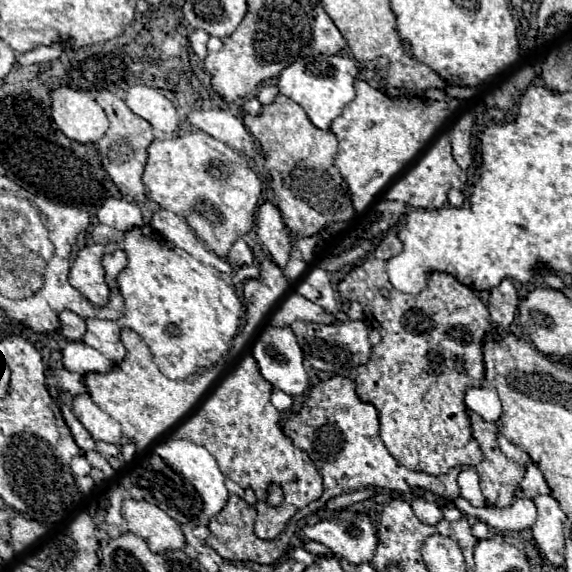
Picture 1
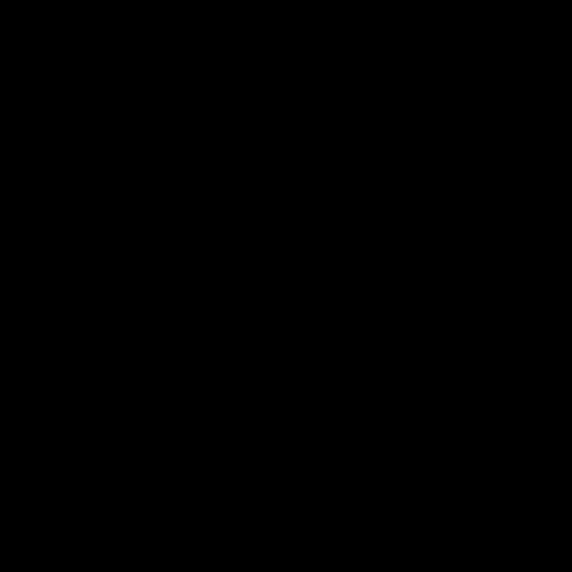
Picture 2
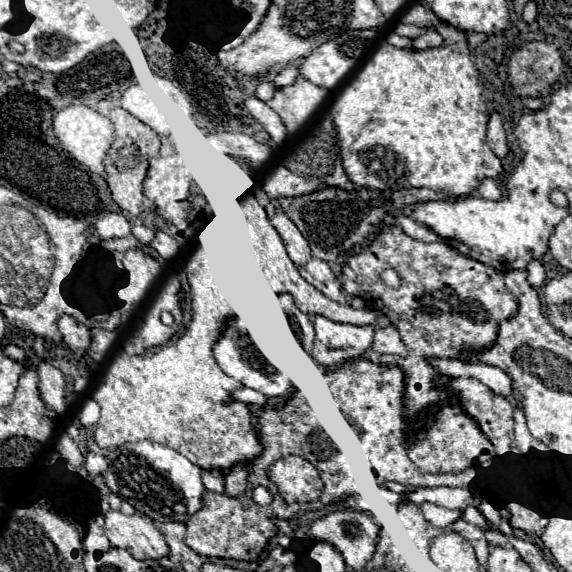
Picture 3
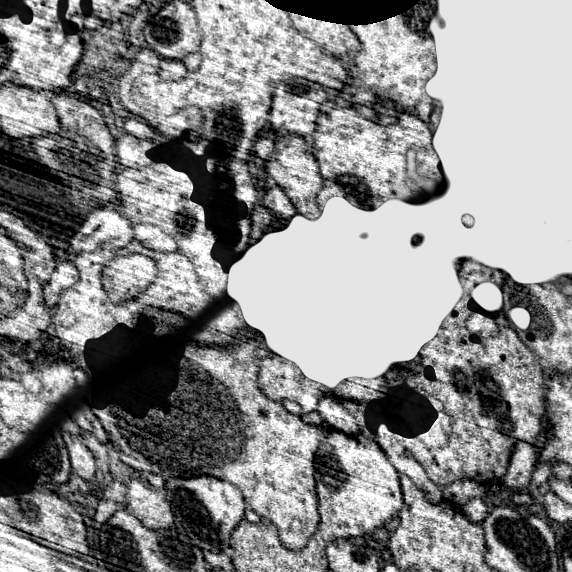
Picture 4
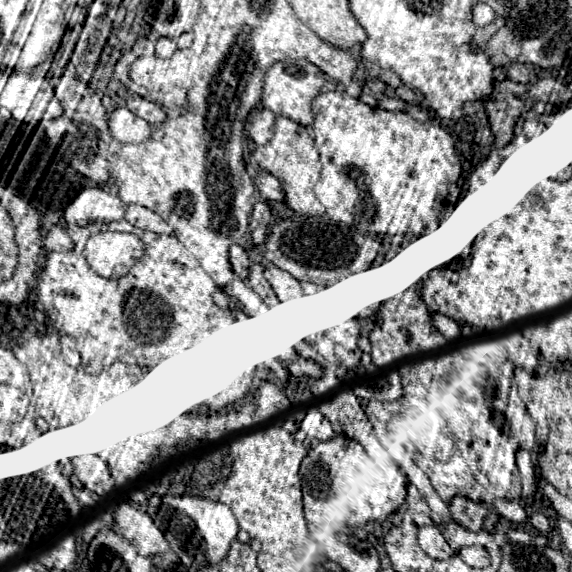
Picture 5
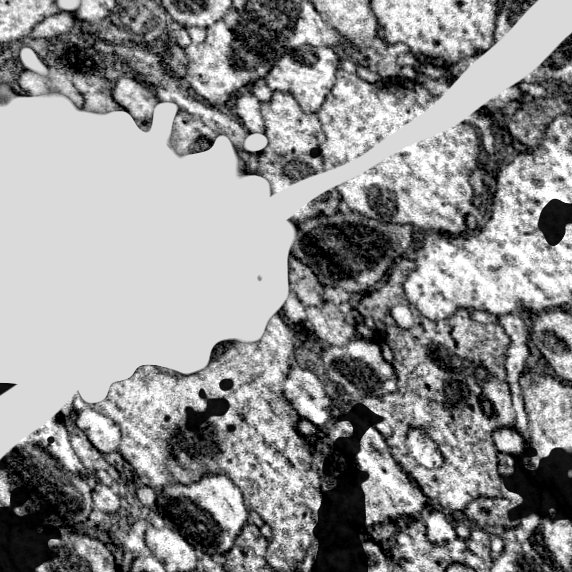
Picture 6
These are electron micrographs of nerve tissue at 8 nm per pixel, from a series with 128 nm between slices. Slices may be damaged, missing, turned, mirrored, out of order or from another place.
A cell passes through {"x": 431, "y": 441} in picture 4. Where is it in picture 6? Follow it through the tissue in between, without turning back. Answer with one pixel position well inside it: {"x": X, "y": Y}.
{"x": 425, "y": 452}

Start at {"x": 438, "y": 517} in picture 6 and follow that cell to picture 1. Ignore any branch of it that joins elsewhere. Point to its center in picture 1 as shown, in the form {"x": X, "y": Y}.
{"x": 429, "y": 513}

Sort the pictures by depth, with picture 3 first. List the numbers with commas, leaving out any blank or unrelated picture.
3, 1, 6, 5, 4

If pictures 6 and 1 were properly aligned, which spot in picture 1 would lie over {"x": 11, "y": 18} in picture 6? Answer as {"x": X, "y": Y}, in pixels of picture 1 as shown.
{"x": 24, "y": 34}

